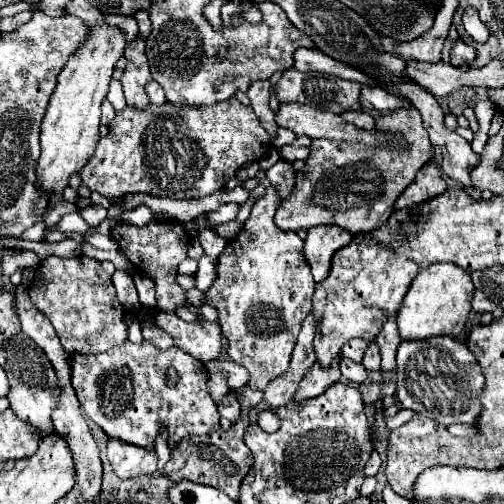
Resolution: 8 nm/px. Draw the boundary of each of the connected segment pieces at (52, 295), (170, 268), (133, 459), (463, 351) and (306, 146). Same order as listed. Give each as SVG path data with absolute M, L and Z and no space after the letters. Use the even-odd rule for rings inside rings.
M48 257L40 263L38 275L30 283L30 301L52 323L66 353L102 353L126 339L124 309L116 299L112 279L104 273L102 265L90 257Z
M154 221L144 227L120 225L116 227L114 235L120 243L120 251L128 257L128 261L156 283L156 309L158 311L176 313L180 305L188 307L186 289L182 289L176 283L176 275L178 275L178 265L188 257L190 235L178 221Z
M110 439L106 451L112 469L120 479L152 475L156 471L156 451L140 449L118 439Z
M448 335L424 341L402 341L396 361L396 393L404 409L428 415L442 425L474 425L478 421L482 411L480 399L484 393L484 375L480 363L476 363L476 357L464 343Z
M306 135L296 137L290 145L282 145L282 147L278 149L280 159L282 159L282 161L288 161L288 163L306 159L306 157L308 157L308 151L310 151L310 139L308 139Z

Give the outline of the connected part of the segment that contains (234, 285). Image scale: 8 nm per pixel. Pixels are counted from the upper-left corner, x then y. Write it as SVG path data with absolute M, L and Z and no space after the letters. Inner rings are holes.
M268 187L266 195L254 203L250 219L244 223L240 235L228 241L228 245L220 253L216 263L218 269L216 281L206 291L206 303L218 309L220 327L228 341L226 347L228 357L250 373L248 387L258 387L258 389L262 389L258 383L270 383L288 369L290 353L296 345L302 321L308 317L312 309L312 295L316 289L316 283L310 275L310 267L302 253L302 239L296 233L280 231L274 225L274 213L278 205L280 205L278 193L274 191L274 187Z

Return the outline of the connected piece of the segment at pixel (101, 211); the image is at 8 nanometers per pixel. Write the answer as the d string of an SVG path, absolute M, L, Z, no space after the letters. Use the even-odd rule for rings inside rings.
M88 205L88 207L80 207L80 217L90 225L90 227L98 227L104 219L106 219L106 209L104 207L96 207L96 205Z

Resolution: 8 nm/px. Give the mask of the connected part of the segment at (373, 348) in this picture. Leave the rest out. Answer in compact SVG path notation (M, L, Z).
M370 341L368 343L368 349L366 349L366 355L364 355L364 361L362 365L366 369L380 369L380 349L378 349L378 343L376 341Z

